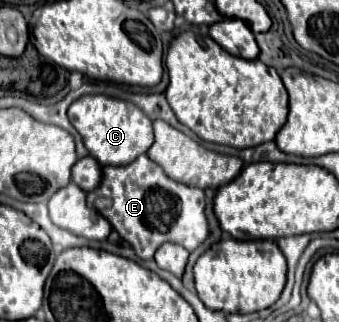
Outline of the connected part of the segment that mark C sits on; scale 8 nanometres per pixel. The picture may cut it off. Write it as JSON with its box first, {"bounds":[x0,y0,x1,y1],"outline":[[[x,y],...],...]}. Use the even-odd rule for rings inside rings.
{"bounds":[68,95,154,165],"outline":[[[84,95],[68,109],[68,119],[82,135],[86,149],[100,165],[128,165],[154,143],[152,121],[130,101],[108,95]]]}

